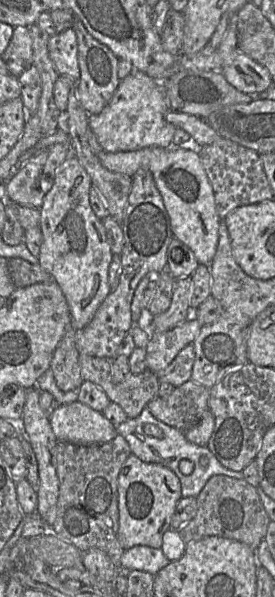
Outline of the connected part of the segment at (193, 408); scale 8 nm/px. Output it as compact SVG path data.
M190 379L175 387L169 396L157 396L147 407L163 423L187 430L197 424L209 409L209 395L209 388Z

